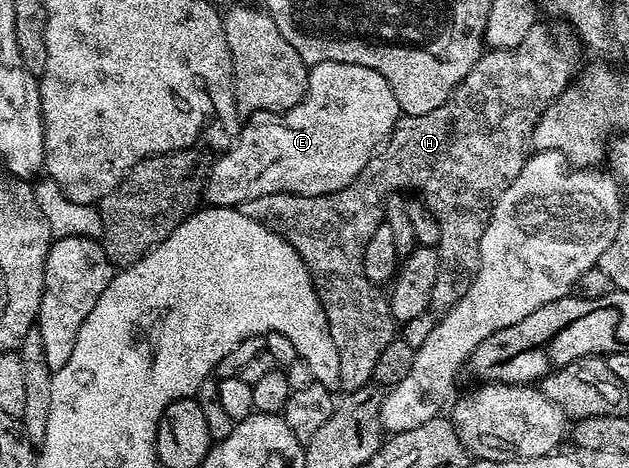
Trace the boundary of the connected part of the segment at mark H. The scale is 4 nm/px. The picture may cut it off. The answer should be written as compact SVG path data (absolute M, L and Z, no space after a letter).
M537 24L526 36L526 40L522 40L522 44L518 44L509 50L489 49L480 55L480 59L474 64L474 68L464 77L460 87L453 92L452 97L446 100L446 104L442 104L442 108L434 108L434 112L426 112L426 116L404 116L397 122L396 127L392 129L383 146L380 147L378 153L371 158L366 164L366 168L362 168L362 172L353 180L346 188L342 188L338 192L330 192L322 196L298 196L297 194L267 194L266 196L258 196L258 200L250 200L244 203L242 209L246 216L250 216L254 220L258 220L261 226L269 226L275 234L281 234L294 248L294 252L298 252L298 256L306 264L306 268L312 277L314 288L320 297L322 308L326 312L326 320L330 328L330 336L334 340L334 348L338 348L338 368L340 369L340 381L338 383L341 391L357 390L363 386L369 385L373 381L372 373L374 372L374 364L378 364L378 356L382 356L383 349L386 344L390 344L393 338L398 334L398 323L395 316L390 312L390 304L386 297L385 291L381 289L375 282L371 282L364 275L364 253L366 252L366 243L370 240L370 236L374 236L376 229L382 225L382 200L387 198L393 192L409 192L408 190L420 190L419 197L430 212L434 212L434 216L438 220L438 228L442 228L442 236L440 237L440 263L438 264L438 280L434 280L434 292L430 292L430 307L433 311L443 312L454 308L454 304L458 304L458 300L462 300L462 296L466 296L466 288L470 288L470 284L476 275L476 269L480 263L480 241L482 240L482 232L488 223L488 217L492 215L492 205L498 200L498 196L508 185L514 180L514 176L518 176L518 172L522 172L526 151L530 146L530 135L532 129L538 124L538 120L542 116L542 112L546 112L546 108L561 94L566 87L573 81L572 62L568 59L568 50L564 46L556 43L556 38L552 34L547 34L543 30L543 25Z

